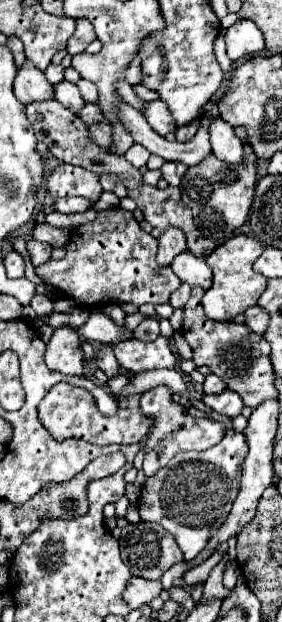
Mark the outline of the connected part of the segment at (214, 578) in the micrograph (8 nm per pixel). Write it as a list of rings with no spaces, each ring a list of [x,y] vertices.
[[[227,555],[223,557],[223,561],[211,571],[209,579],[203,585],[203,597],[201,601],[213,601],[213,599],[225,599],[233,589],[227,589],[223,585],[223,567],[227,563]]]

